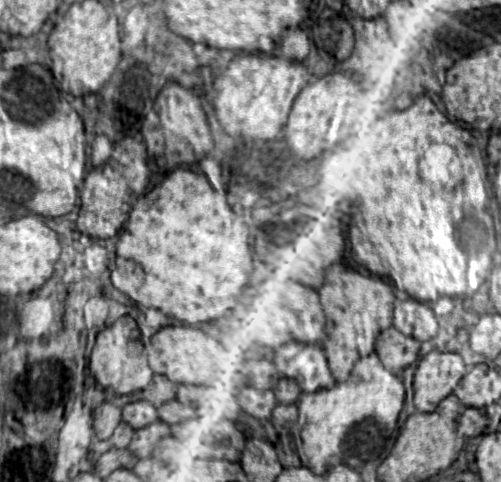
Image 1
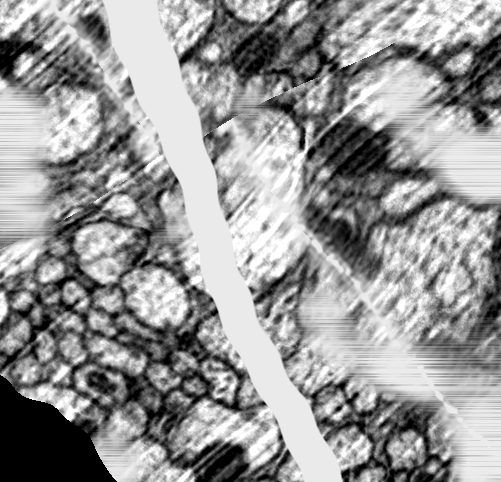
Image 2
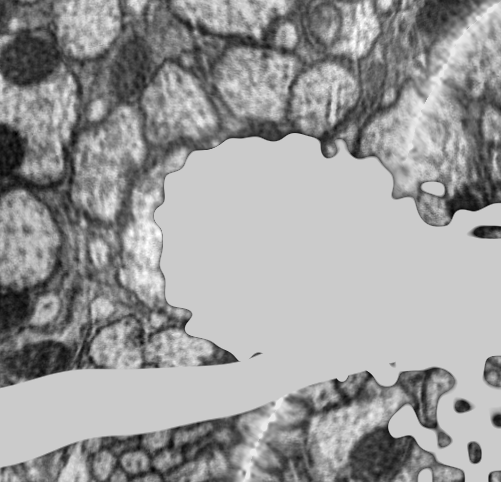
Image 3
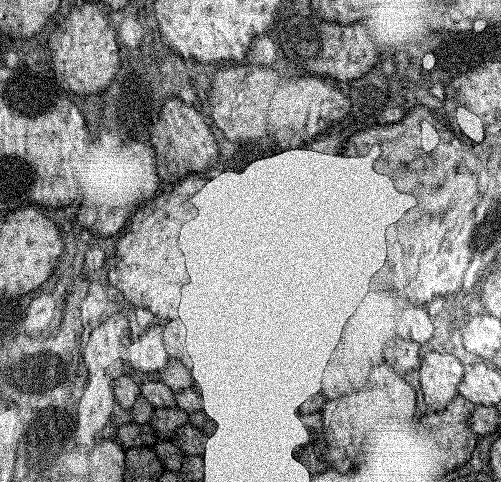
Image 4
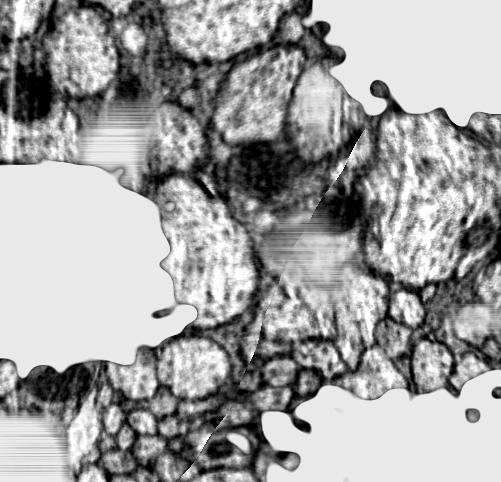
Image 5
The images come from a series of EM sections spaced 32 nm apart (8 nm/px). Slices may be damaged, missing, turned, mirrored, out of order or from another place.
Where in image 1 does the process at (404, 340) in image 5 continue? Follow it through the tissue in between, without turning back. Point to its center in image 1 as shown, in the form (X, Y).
(398, 353)

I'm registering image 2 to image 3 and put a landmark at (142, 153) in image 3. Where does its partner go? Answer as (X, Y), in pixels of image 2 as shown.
(225, 113)

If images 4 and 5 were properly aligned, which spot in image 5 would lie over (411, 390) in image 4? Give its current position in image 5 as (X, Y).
(403, 379)

